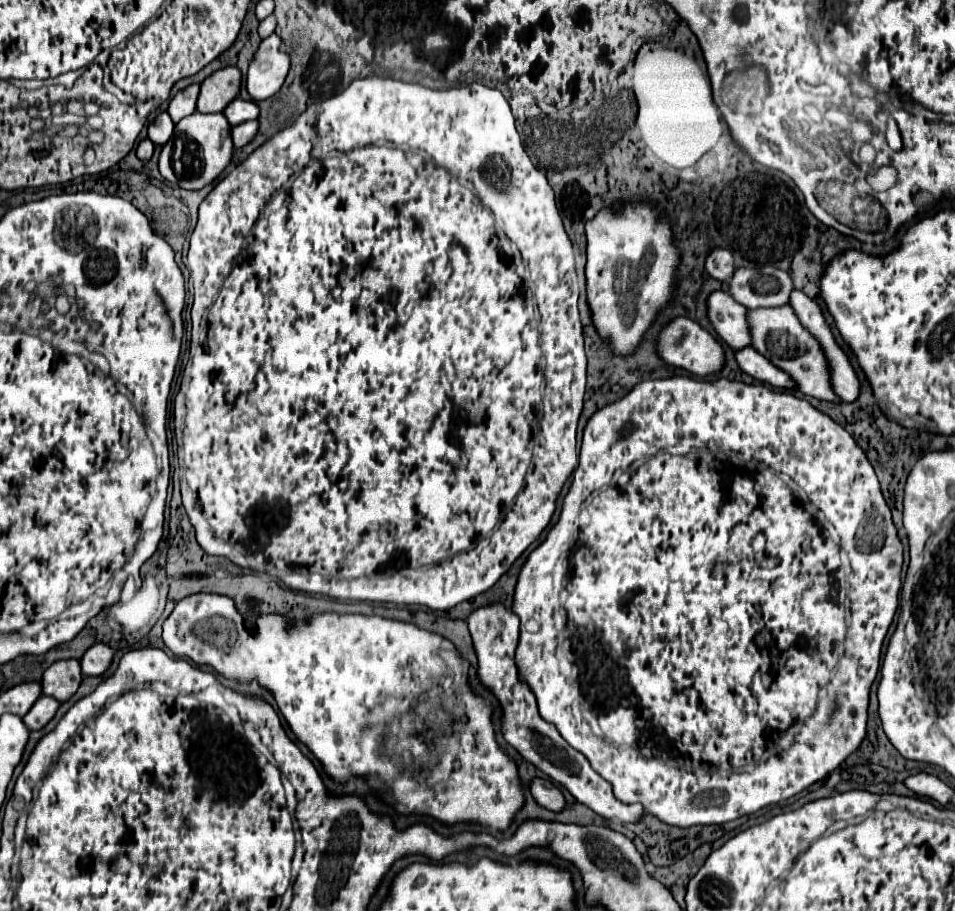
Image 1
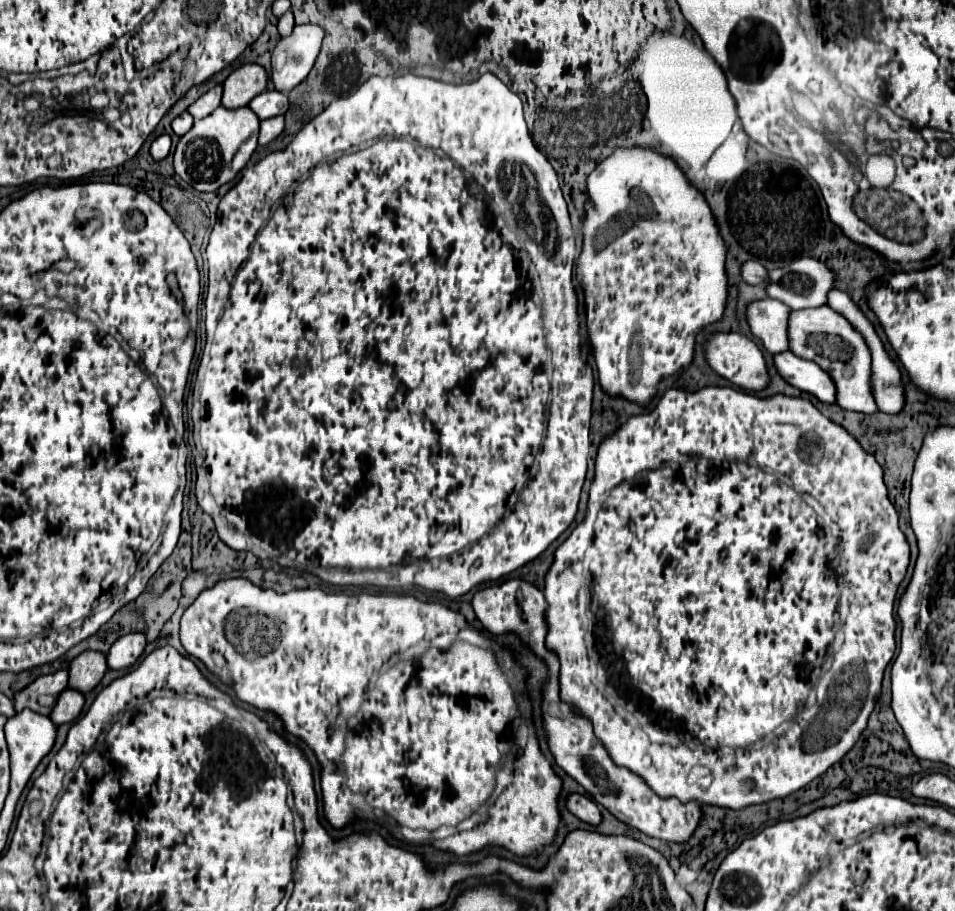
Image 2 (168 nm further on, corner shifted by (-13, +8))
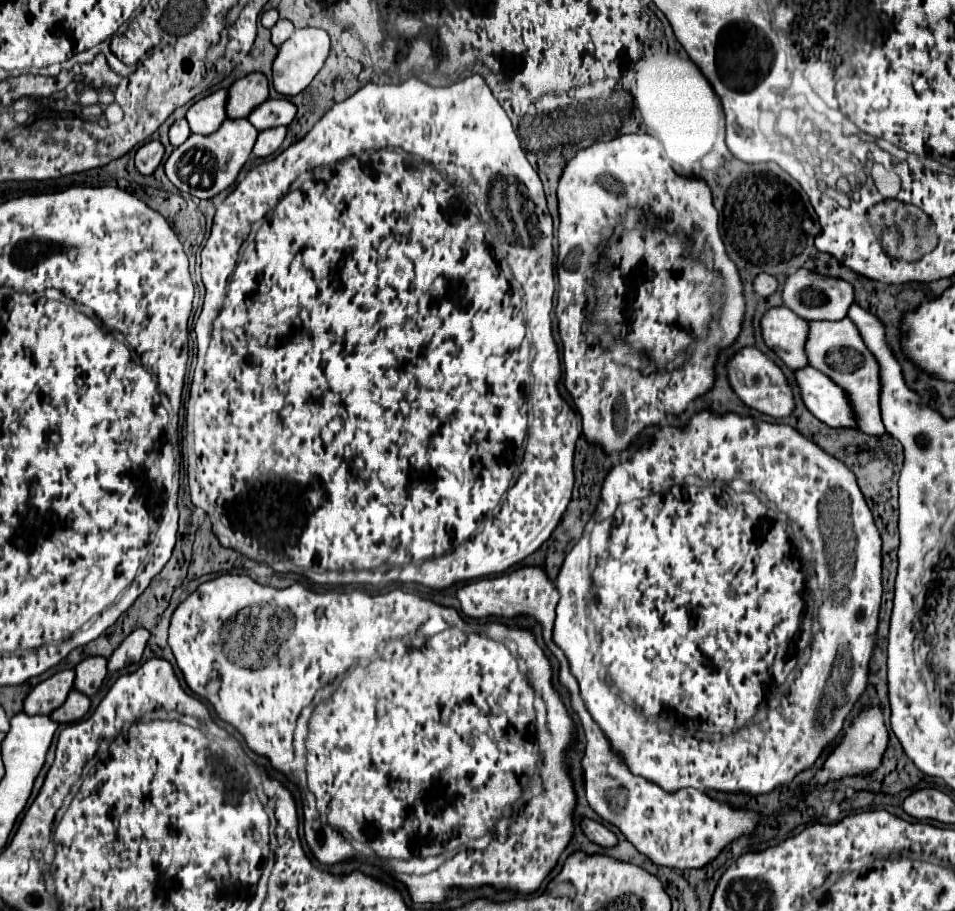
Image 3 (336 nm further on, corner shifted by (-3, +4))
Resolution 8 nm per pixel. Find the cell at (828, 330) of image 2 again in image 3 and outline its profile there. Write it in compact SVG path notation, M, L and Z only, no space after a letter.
M850 318L842 320L810 320L808 322L808 336L804 344L804 352L808 364L820 372L824 372L830 380L834 380L848 396L850 410L858 428L866 434L880 436L884 434L884 426L880 420L880 406L878 406L878 362L872 358L870 350L864 346L858 328L850 322Z

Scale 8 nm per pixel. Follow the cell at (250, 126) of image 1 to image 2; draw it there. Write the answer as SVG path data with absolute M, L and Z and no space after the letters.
M276 116L276 118L268 118L260 122L260 144L268 144L274 138L278 138L284 130L284 116Z

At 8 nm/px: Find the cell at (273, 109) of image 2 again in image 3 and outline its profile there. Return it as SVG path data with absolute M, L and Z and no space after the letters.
M268 98L266 102L258 104L248 120L250 124L254 124L258 130L266 130L266 128L274 128L274 126L288 126L294 118L296 110L294 110L294 104L286 98L280 98L280 100L272 100Z

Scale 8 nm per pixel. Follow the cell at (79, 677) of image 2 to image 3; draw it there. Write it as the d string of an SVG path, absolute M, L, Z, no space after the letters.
M94 656L94 658L86 658L76 666L76 680L74 680L74 688L86 696L96 694L96 690L100 688L104 676L106 676L106 658Z

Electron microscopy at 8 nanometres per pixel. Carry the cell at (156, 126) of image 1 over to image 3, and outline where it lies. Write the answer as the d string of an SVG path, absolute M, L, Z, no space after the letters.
M184 118L176 120L176 122L170 126L170 144L172 144L172 146L180 146L188 136L190 136L190 128L188 128L188 122L186 122Z

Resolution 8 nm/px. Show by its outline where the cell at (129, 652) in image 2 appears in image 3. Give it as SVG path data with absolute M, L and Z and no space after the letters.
M136 628L108 658L108 672L116 672L116 670L122 670L130 664L138 664L148 638L150 638L148 630Z

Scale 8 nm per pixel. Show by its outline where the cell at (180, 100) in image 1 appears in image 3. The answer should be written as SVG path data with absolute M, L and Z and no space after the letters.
M216 90L194 102L186 112L190 130L198 134L212 134L214 130L218 130L222 120L226 120L224 106L226 106L226 90Z

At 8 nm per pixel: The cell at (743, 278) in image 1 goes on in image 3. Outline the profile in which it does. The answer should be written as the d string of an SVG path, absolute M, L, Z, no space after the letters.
M798 268L782 282L782 302L804 320L842 320L846 316L846 310L854 302L854 288L840 278L822 276L818 272Z

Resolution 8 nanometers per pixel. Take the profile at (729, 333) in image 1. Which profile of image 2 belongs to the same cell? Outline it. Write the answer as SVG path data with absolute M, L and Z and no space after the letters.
M760 300L748 306L748 324L756 338L764 342L764 348L772 354L790 350L788 342L788 314L790 306L784 306L780 300Z

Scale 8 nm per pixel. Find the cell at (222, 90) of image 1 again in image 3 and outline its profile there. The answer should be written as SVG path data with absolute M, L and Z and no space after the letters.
M252 72L236 80L228 88L226 114L228 118L246 118L250 110L268 98L268 80L260 72Z

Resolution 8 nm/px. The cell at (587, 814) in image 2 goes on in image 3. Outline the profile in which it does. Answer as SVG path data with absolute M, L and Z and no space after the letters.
M582 818L580 820L580 828L582 828L582 832L586 834L588 840L592 840L592 842L596 842L600 846L614 846L616 844L616 836L596 820Z

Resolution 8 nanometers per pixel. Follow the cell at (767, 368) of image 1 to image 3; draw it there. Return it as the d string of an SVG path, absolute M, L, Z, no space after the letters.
M806 366L806 368L796 370L794 372L794 378L796 378L798 390L800 390L802 402L806 404L806 408L818 420L822 420L824 424L828 424L832 428L856 428L856 422L854 422L854 416L852 416L852 410L850 410L850 404L848 404L846 394L826 374L822 374L820 370L812 370L810 366Z

